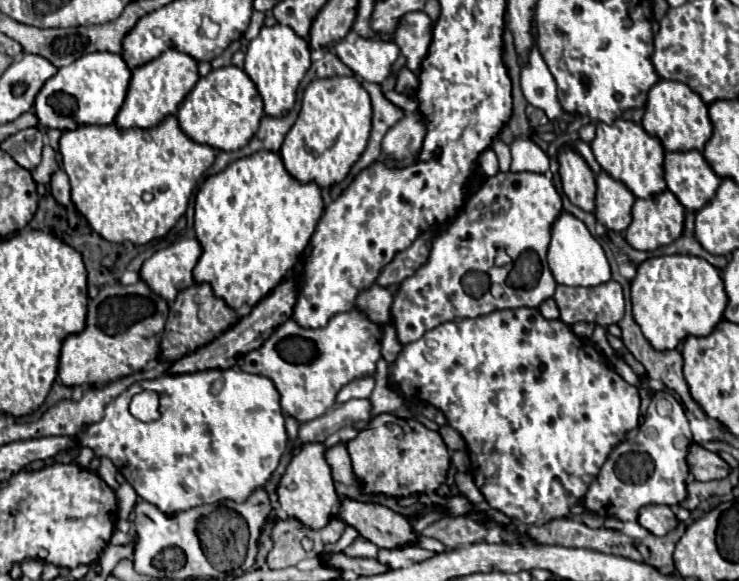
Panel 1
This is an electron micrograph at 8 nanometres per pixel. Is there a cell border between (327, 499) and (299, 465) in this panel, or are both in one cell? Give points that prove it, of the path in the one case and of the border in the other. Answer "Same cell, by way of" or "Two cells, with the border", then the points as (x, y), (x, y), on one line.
Same cell, by way of (321, 483)

